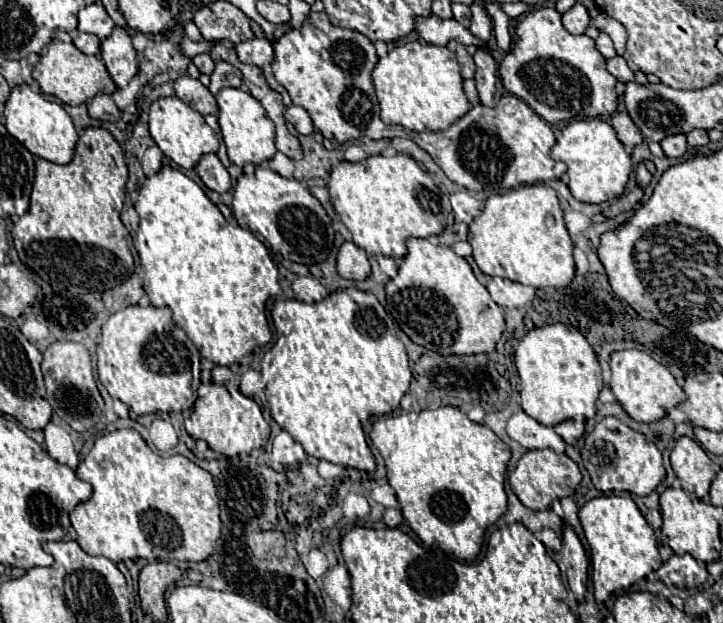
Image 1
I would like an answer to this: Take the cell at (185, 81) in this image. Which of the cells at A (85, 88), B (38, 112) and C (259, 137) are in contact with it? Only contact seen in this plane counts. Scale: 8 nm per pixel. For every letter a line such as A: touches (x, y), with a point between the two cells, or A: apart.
A: apart
B: apart
C: touches (217, 104)

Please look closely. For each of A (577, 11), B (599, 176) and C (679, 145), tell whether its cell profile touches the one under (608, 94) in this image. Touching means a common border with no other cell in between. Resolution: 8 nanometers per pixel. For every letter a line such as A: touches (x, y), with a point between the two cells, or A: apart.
A: touches (567, 29)
B: touches (585, 117)
C: apart

